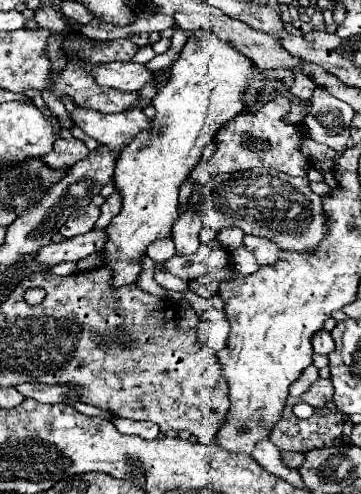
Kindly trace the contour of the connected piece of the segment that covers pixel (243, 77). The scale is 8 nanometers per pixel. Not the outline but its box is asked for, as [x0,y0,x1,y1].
[100,30,254,286]

